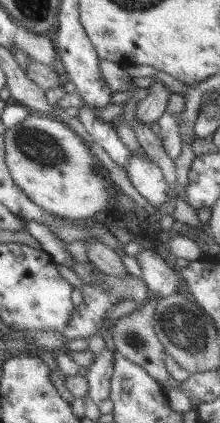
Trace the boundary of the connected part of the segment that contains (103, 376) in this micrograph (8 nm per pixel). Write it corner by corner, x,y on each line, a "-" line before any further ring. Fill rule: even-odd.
105,348
95,355
85,375
88,381
88,395
97,405
110,397
110,379
114,370
114,352

